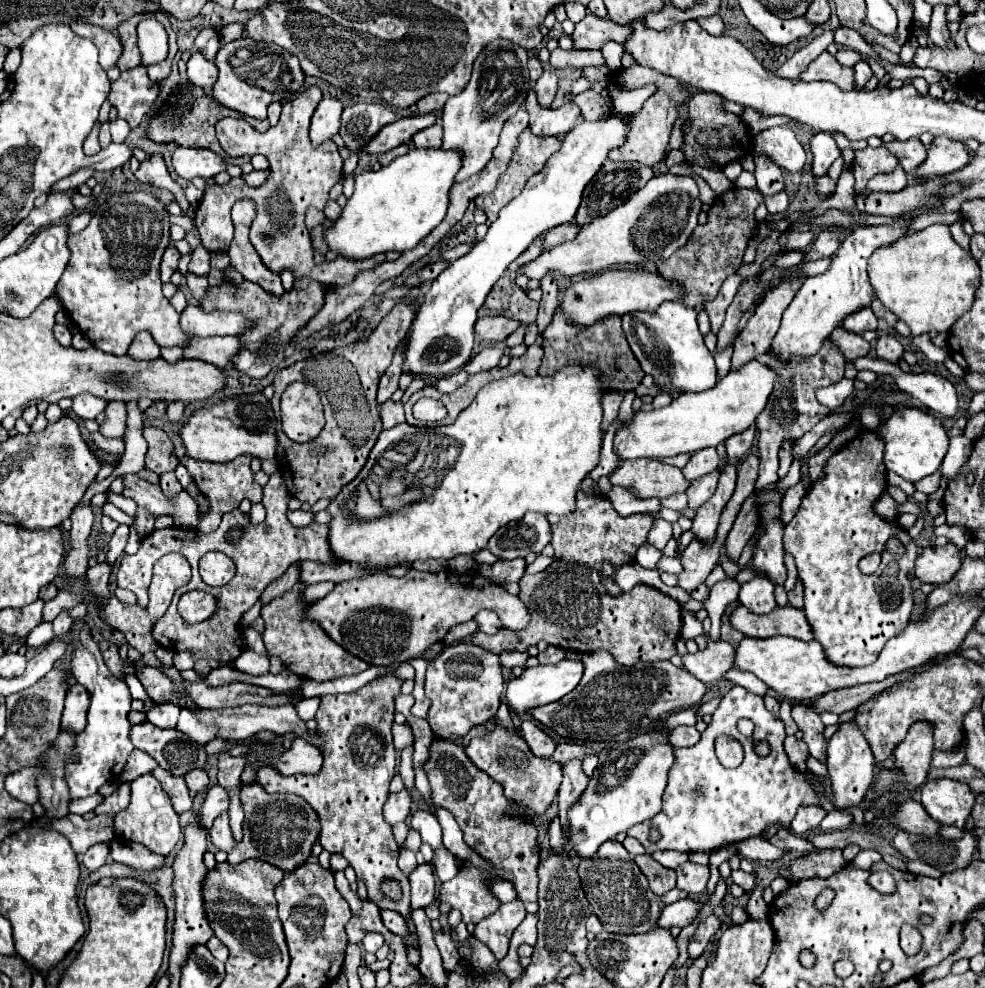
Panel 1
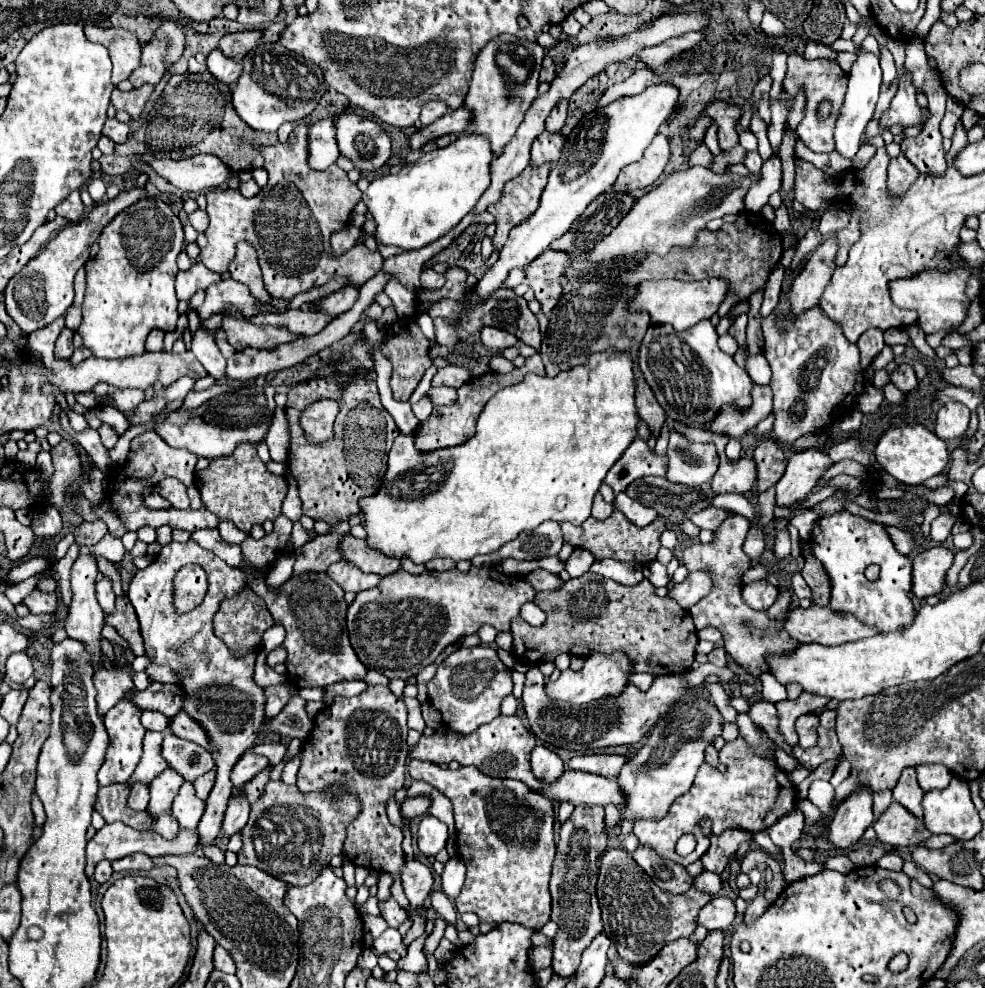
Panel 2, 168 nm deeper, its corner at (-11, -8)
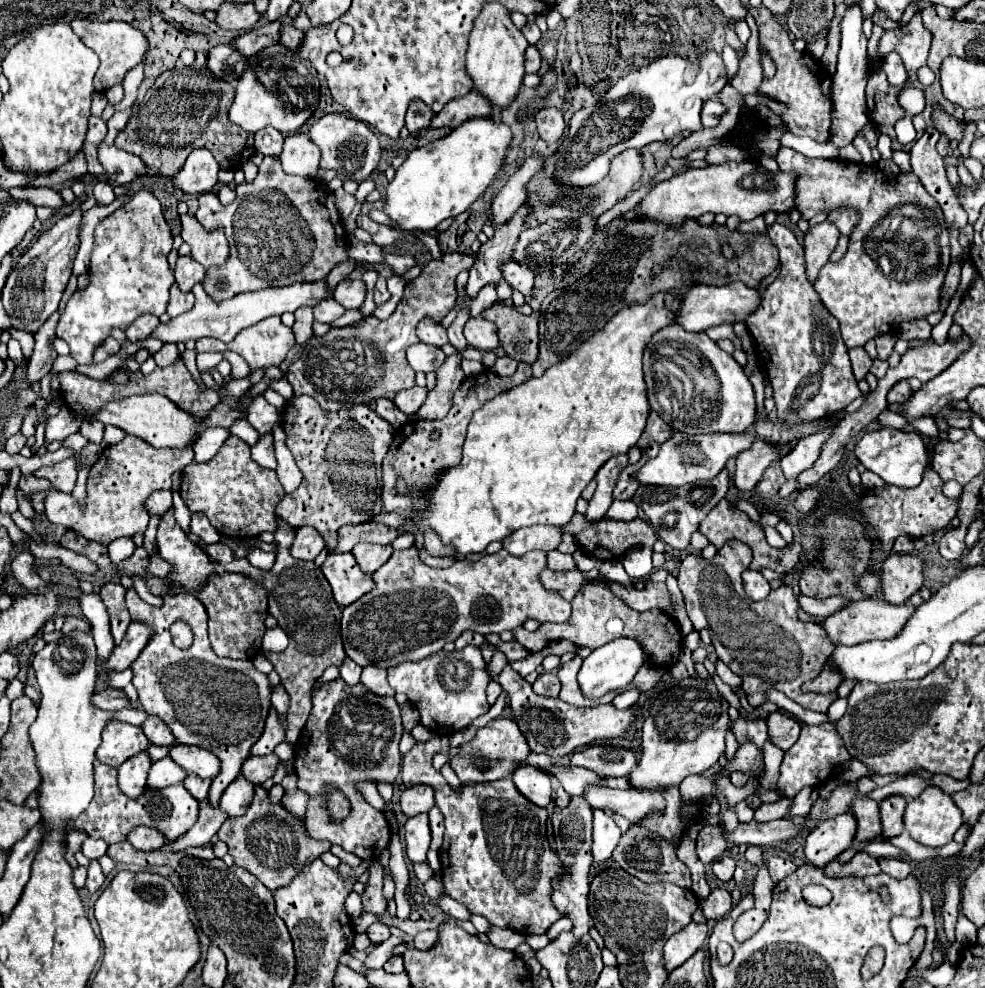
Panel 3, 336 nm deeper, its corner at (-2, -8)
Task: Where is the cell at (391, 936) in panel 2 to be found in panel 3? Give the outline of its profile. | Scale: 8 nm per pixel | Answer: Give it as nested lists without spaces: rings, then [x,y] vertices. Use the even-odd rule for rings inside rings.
[[[375,922],[375,924],[371,924],[371,926],[367,928],[367,936],[369,936],[369,940],[371,940],[375,946],[379,946],[381,942],[385,942],[385,940],[391,936],[391,932],[389,932],[389,926],[385,926],[385,924],[381,924],[381,922]]]

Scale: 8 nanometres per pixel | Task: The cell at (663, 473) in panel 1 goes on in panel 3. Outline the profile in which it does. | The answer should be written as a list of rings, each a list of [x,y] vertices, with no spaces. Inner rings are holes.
[[[723,470],[717,478],[713,480],[703,480],[695,484],[695,494],[693,494],[693,484],[681,486],[681,488],[643,488],[639,486],[637,494],[633,496],[633,502],[645,512],[647,522],[655,528],[657,536],[669,544],[675,550],[685,550],[689,546],[691,534],[699,530],[699,524],[703,518],[711,512],[711,508],[725,498],[729,490],[729,476],[727,470]],[[671,512],[671,518],[663,518],[665,514]]]

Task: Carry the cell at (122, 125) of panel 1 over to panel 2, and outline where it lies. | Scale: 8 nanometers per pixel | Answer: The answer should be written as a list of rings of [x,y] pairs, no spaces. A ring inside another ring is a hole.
[[[108,118],[106,124],[104,124],[102,134],[108,136],[108,138],[112,138],[114,142],[126,142],[128,136],[130,136],[130,126],[118,122],[116,118]]]

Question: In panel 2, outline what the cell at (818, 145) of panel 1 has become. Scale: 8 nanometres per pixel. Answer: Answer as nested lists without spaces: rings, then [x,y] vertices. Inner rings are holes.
[[[860,46],[858,48],[858,58],[852,66],[852,70],[848,72],[848,92],[846,92],[846,100],[844,106],[840,110],[838,122],[836,122],[836,132],[834,132],[834,142],[836,142],[836,152],[840,152],[844,158],[854,158],[854,154],[858,152],[860,144],[862,144],[862,134],[866,124],[870,122],[870,118],[874,116],[874,106],[880,94],[880,84],[882,84],[882,70],[878,64],[878,58],[874,54],[864,52]]]

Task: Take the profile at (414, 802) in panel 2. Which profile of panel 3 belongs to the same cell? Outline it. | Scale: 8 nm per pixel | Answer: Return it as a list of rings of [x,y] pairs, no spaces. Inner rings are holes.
[[[411,786],[401,794],[401,810],[407,818],[417,814],[427,814],[431,808],[433,808],[431,786]]]

